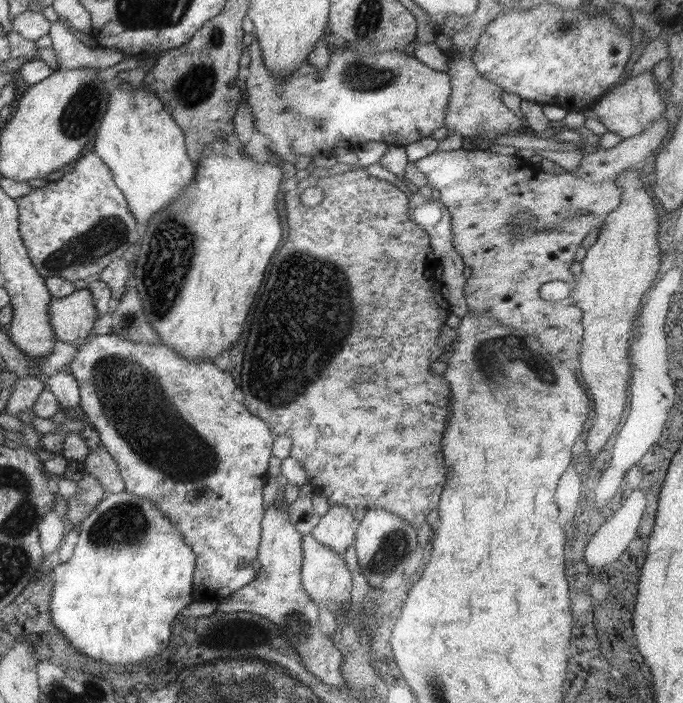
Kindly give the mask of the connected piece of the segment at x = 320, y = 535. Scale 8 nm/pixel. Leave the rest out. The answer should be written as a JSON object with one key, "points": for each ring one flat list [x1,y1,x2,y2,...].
{"points":[[334,506,321,517,311,536,320,544,342,555,354,542,355,530,356,522,352,512,344,506]]}

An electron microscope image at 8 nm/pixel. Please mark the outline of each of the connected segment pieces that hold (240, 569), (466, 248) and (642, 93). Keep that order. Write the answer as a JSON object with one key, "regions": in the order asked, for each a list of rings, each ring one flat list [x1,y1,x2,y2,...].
{"regions":[[[92,334,86,343,77,346,77,350,74,359,68,365,68,370,79,386,80,406,99,432,102,445,108,449,108,452,117,462,125,482,125,490,152,502,180,530,186,545,195,552,193,600,216,600,220,603,233,592,253,582,257,578,253,562,258,556,261,542,261,523,265,514,262,488,267,482,268,462,273,455,272,449,276,436,271,432,264,419,254,416,243,402,235,400,234,392,237,386,232,375,220,370,219,364,215,361,188,361,186,357,180,357,180,354,176,353,174,349,161,343,140,344,140,342,130,342,130,340,114,336,114,334]],[[452,150,450,152,435,151,433,154,426,156,414,162,420,172,426,175,426,180,429,181,430,188,438,189,441,192,440,203,444,205,452,216,452,232,454,234,452,244,458,251,458,254,463,258,465,266,470,268,470,277,466,279,465,296,470,311,476,313,476,315,486,315,498,319,502,325,512,327,518,330,523,330,530,335,537,337,542,347,546,349,554,358,560,359,562,362,578,359,580,354,580,348,582,348,582,334,584,334,582,326,582,309,574,303,572,297,565,298,563,301,550,302,543,300,539,296,540,287,546,282,552,282,552,280,561,280,567,282,573,286,576,276,570,271,570,266,575,261,576,251,581,246,582,240,586,237,588,232,592,229,602,229,606,216,614,209,618,208,620,201,622,201,622,188,618,186,613,180,602,181,599,183,592,183,586,181,586,179,580,179,576,175,566,172,564,174,550,174,542,171,539,166,534,166,532,162,528,162,517,155,513,156,501,156,500,154,494,154,494,152,487,150]],[[652,70,645,71,640,75,630,76,624,84,606,92,590,110,580,113,585,118,597,117,608,128,608,132,614,132,622,139,628,139,642,133,646,127,652,125,652,122,665,115,666,104,662,101,658,90,659,85,654,81]]]}

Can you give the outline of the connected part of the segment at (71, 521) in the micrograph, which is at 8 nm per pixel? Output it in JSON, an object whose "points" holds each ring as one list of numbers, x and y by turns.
{"points":[[85,471,82,479,76,483,78,483,77,496,67,501,69,510,65,521,69,529,79,530,81,523,94,511,108,490,92,474]]}

